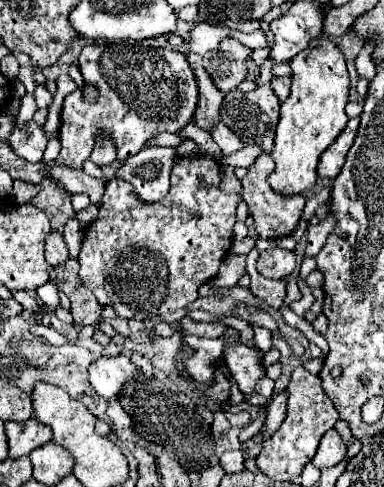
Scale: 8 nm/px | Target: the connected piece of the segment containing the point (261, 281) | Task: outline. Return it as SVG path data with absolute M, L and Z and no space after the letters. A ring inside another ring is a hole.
M252 249L252 253L246 257L248 261L248 275L252 277L252 283L250 283L250 291L254 297L262 299L268 307L274 307L274 309L280 309L282 307L282 299L286 297L286 281L284 279L276 279L276 281L268 281L264 279L258 271L256 271L256 255L254 255L256 249Z

